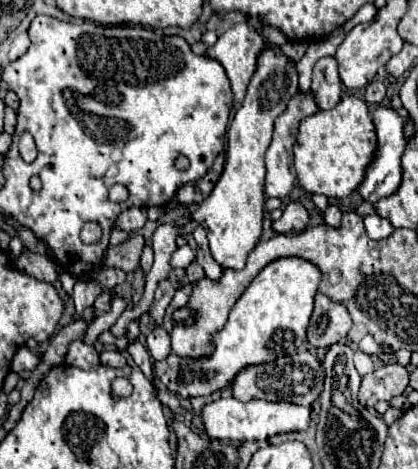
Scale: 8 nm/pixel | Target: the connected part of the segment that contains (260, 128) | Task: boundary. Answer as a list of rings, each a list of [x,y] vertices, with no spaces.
[[[274,49],[258,57],[258,67],[248,83],[242,107],[236,109],[228,129],[226,163],[212,193],[200,203],[192,215],[208,233],[210,253],[222,269],[242,269],[248,253],[256,247],[262,235],[264,217],[264,153],[272,139],[274,119],[284,113],[290,97],[296,95],[298,73],[296,65],[286,55],[276,55]]]

